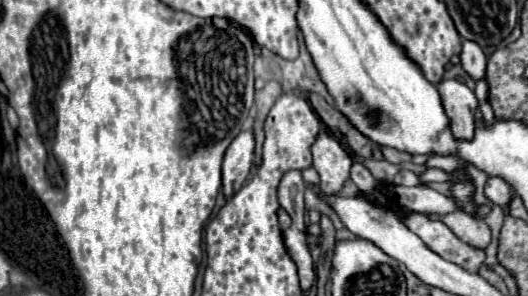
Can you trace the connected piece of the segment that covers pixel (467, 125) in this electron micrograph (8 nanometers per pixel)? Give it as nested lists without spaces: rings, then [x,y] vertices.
[[[443,79],[437,83],[445,113],[451,119],[451,129],[455,137],[473,137],[475,131],[475,109],[477,97],[475,93],[457,79]]]

